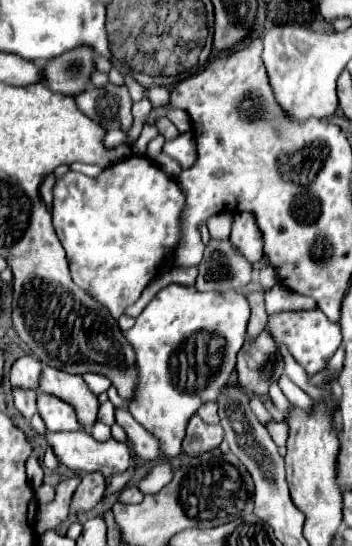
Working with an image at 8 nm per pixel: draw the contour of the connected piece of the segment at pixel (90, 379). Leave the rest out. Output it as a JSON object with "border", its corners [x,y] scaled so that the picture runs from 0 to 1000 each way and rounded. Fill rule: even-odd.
{"border":[[[239,685],[239,700],[273,718],[273,722],[284,722],[284,718],[301,718],[307,711],[313,711],[313,696],[301,692],[301,689],[290,689],[290,685]]]}

